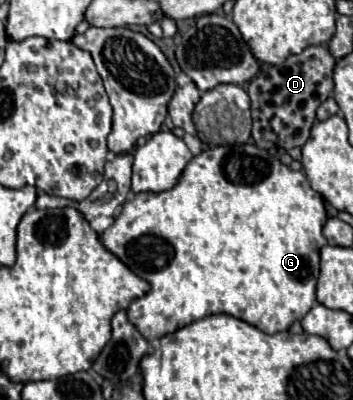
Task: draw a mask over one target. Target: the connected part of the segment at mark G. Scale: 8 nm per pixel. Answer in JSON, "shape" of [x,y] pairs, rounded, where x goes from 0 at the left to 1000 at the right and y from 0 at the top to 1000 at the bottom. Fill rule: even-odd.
{"shape":[[[697,355],[697,360],[669,360],[669,365],[612,365],[595,375],[567,380],[538,400],[527,425],[516,430],[504,460],[487,475],[470,480],[402,480],[385,485],[380,500],[357,500],[346,515],[346,530],[323,545],[323,560],[283,590],[289,610],[334,640],[380,685],[408,695],[425,710],[425,730],[408,735],[402,745],[385,745],[363,765],[363,800],[414,840],[414,845],[459,845],[465,835],[482,835],[550,800],[567,800],[595,785],[652,785],[663,795],[680,795],[731,825],[754,835],[782,835],[799,825],[816,825],[833,800],[856,800],[861,785],[895,760],[895,700],[907,680],[907,620],[924,610],[924,595],[912,585],[912,565],[924,560],[929,535],[924,515],[907,485],[895,485],[867,440],[844,425],[827,425],[822,415],[805,415],[788,395],[765,390],[754,375],[737,375],[725,360]]]}

